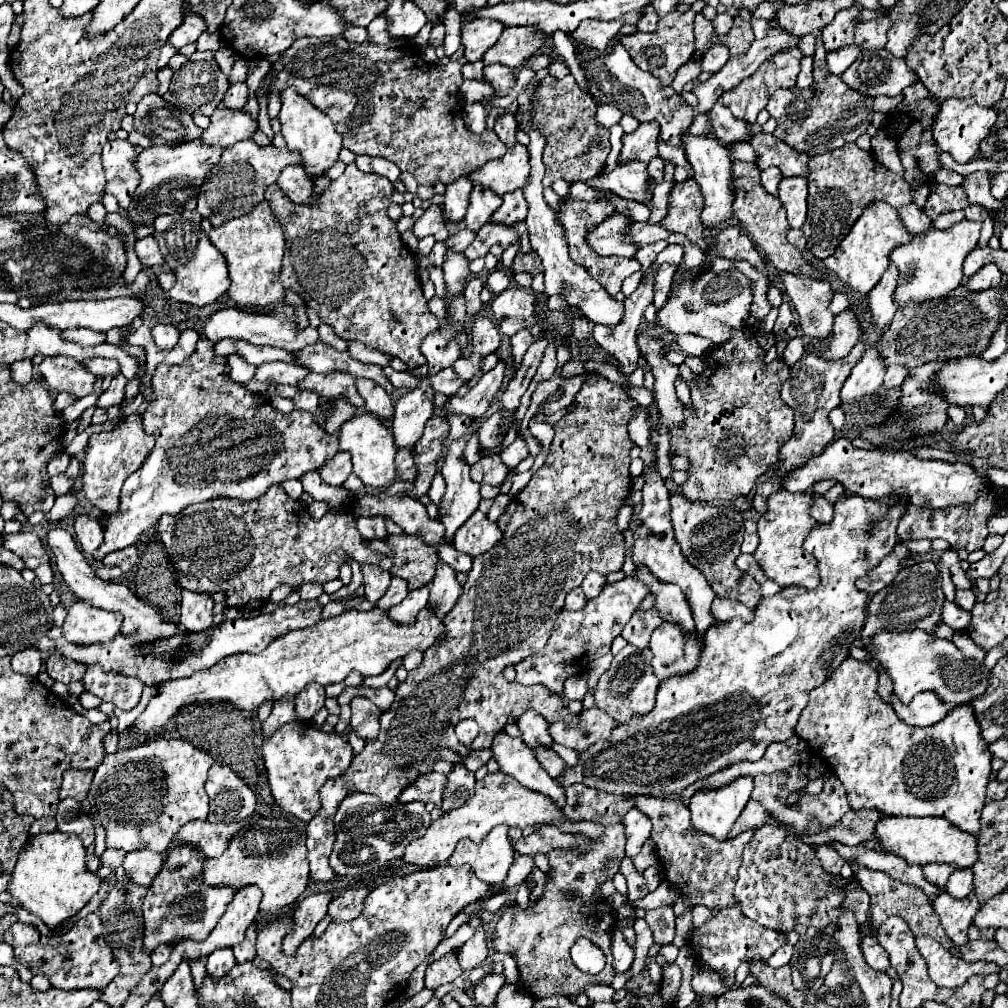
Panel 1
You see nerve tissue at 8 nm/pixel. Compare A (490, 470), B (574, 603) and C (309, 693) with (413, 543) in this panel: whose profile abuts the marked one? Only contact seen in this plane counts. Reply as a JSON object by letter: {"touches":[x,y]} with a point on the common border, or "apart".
{"A":"apart","B":"apart","C":"apart"}

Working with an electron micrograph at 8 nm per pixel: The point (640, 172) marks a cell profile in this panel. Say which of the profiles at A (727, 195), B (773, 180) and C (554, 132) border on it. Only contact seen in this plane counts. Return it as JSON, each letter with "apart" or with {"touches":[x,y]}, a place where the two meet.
{"A":"apart","B":"apart","C":{"touches":[594,176]}}

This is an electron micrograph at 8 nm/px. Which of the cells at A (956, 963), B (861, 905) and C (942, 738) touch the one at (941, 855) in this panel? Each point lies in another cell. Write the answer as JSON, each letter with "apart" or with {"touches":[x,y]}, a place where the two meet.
{"A":"apart","B":"apart","C":{"touches":[933,816]}}

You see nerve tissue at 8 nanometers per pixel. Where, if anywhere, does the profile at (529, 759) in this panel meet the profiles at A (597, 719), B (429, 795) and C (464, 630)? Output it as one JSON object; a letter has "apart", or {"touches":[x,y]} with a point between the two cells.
{"A":"apart","B":"apart","C":{"touches":[495,737]}}

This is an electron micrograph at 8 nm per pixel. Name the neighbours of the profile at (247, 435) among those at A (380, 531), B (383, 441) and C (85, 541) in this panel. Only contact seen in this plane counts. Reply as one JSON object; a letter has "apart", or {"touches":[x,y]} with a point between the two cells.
{"A":"apart","B":{"touches":[337,441]},"C":{"touches":[100,544]}}

